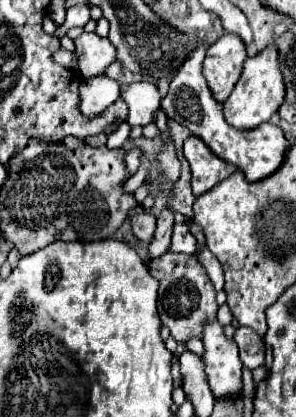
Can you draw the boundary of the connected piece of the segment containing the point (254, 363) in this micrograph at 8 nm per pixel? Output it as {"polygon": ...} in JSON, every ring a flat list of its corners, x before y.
{"polygon":[[237,328,235,332,235,344,239,346,239,354,241,354,241,362,247,368,257,368,265,362,265,344,263,338,257,336,251,328]]}

